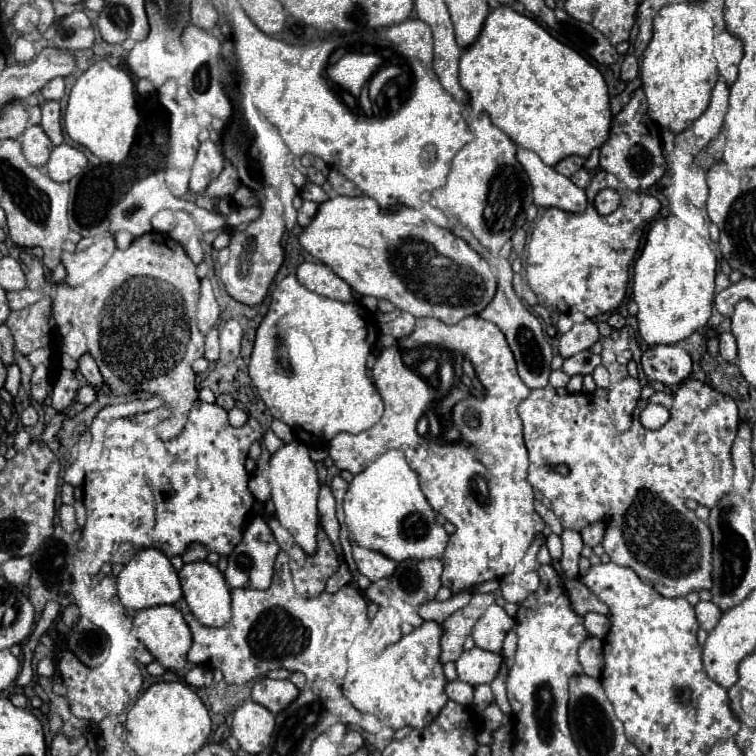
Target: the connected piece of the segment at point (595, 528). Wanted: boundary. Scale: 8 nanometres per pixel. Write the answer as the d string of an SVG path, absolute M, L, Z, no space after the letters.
M592 523L592 525L586 525L580 535L582 535L582 541L584 545L598 545L602 541L602 533L604 533L604 523Z

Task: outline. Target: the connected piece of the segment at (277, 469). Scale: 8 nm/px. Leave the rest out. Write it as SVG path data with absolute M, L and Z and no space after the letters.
M286 443L270 457L270 487L272 487L272 501L276 505L278 521L294 535L296 543L306 551L312 553L316 549L316 531L318 531L318 473L316 465L308 455L308 447L302 443Z

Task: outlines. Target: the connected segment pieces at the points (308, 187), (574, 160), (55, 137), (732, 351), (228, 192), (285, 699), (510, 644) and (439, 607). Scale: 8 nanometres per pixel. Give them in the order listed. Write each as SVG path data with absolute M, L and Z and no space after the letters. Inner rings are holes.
M310 181L300 189L300 197L308 199L308 201L314 201L314 203L322 203L322 201L328 199L324 189L320 185L316 185L316 183L310 183Z
M568 155L568 157L564 157L560 163L556 163L554 169L556 169L558 173L570 177L570 175L574 175L574 173L584 165L584 161L586 161L586 159L580 157L580 155Z
M46 101L42 105L42 123L40 125L42 125L42 129L46 131L46 135L50 137L50 141L54 145L60 145L64 141L60 115L62 115L62 109L60 109L58 101Z
M722 333L720 335L720 355L726 361L734 361L736 359L736 339L732 333Z
M226 163L226 165L228 165L226 171L224 171L218 179L214 179L214 181L210 183L210 187L206 189L208 195L232 197L234 191L238 189L238 169L236 169L232 163ZM226 177L228 177L228 181L226 181Z
M262 677L252 687L252 699L270 709L272 713L282 711L298 695L298 687L290 679Z
M510 629L510 631L506 633L504 649L502 649L502 653L505 658L508 658L508 661L512 661L512 659L514 659L514 653L516 653L516 641L518 641L518 635L516 635L516 631L514 631L514 629Z
M464 591L464 593L458 593L458 595L452 595L450 599L446 601L428 601L428 603L422 603L416 607L416 613L424 619L424 621L436 621L436 623L442 623L450 613L454 613L456 609L464 607L468 601L470 601L472 593Z

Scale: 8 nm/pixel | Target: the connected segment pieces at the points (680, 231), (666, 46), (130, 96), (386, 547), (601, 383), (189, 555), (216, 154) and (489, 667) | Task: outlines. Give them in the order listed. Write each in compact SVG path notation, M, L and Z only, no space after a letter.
M674 215L656 219L646 235L644 249L634 263L632 295L638 303L636 319L640 337L648 345L676 343L704 327L712 315L716 271L718 259L706 239L680 223Z
M684 1L666 5L654 19L654 33L642 55L640 77L650 117L674 133L688 129L706 111L710 93L720 79L712 57L712 41L714 21L700 3Z
M104 59L86 69L70 89L64 111L64 129L74 143L90 149L102 163L119 164L128 157L139 122L130 75Z
M396 449L382 453L362 473L354 475L344 497L344 513L352 545L380 551L396 561L442 557L448 543L448 533L436 521L436 511L424 497L418 475L406 463L404 453Z
M602 365L596 367L594 373L592 373L592 377L594 377L594 381L596 381L598 387L602 387L602 389L608 389L610 387L610 373L608 373L606 367L602 367Z
M192 543L184 553L182 553L182 559L184 559L184 563L192 563L192 561L202 561L202 559L206 559L206 547L204 545L200 545L200 543Z
M212 141L200 143L190 175L190 191L202 193L208 187L208 183L222 171L222 167L224 167L222 151Z
M474 647L470 651L464 651L456 659L456 671L458 679L466 681L470 685L480 685L480 683L492 683L500 669L502 657L498 653L490 653L486 649Z

